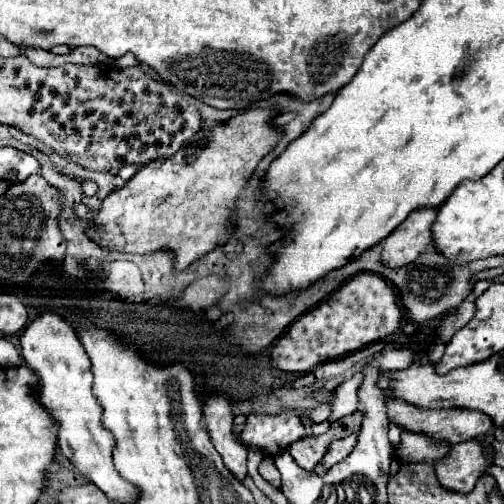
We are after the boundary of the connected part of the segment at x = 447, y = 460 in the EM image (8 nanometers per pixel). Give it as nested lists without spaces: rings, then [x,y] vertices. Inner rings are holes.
[[[458,442],[452,450],[434,462],[434,472],[442,488],[452,492],[468,494],[474,490],[482,470],[490,466],[494,460],[494,450],[490,448],[488,454],[482,450],[482,444],[472,442]]]

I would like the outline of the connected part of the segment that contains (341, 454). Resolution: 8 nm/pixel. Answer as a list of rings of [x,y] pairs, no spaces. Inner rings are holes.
[[[352,434],[352,436],[348,436],[348,438],[342,438],[342,440],[332,442],[332,448],[328,448],[326,456],[322,458],[324,466],[326,466],[326,468],[332,468],[336,462],[344,460],[344,458],[354,450],[354,446],[356,446],[356,436],[358,436],[358,434]]]

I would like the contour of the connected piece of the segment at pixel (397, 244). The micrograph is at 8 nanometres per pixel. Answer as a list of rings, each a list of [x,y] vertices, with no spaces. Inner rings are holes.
[[[422,208],[412,212],[388,238],[380,242],[382,246],[380,262],[388,268],[412,264],[432,240],[430,226],[434,218],[436,218],[434,208]]]

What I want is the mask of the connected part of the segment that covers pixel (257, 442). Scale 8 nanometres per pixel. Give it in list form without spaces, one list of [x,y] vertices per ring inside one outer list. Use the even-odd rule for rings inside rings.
[[[282,412],[278,416],[250,416],[240,440],[248,448],[258,448],[264,454],[276,456],[292,442],[304,438],[300,412]]]

